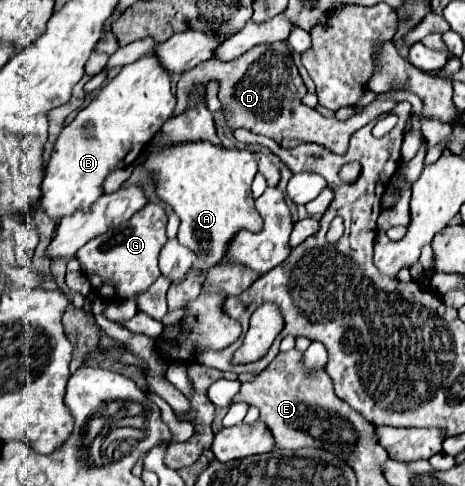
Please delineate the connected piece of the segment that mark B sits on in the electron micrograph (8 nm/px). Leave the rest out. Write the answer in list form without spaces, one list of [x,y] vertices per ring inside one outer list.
[[[153,53],[121,67],[119,75],[103,85],[99,95],[63,127],[41,183],[45,213],[51,219],[61,219],[77,209],[85,211],[89,203],[103,195],[105,177],[113,169],[123,167],[127,155],[133,161],[141,155],[153,135],[171,117],[175,103],[169,71],[165,71]]]

